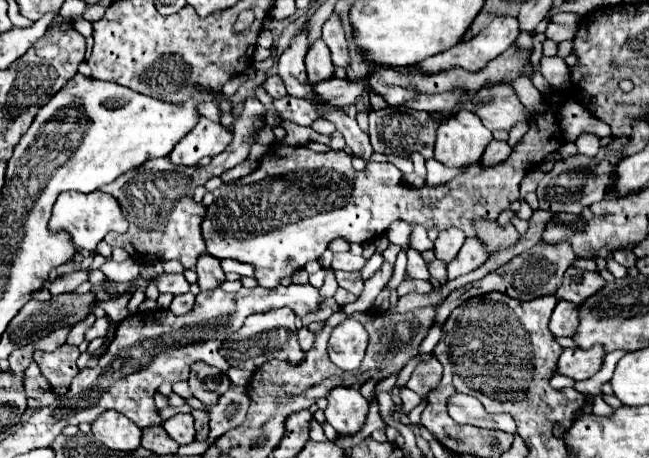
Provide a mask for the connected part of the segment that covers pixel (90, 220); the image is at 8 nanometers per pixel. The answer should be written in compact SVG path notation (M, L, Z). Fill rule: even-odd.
M67 191L61 193L55 207L53 207L53 215L49 221L49 231L67 231L71 235L71 241L83 249L83 251L95 251L97 243L109 233L109 231L117 231L117 233L125 233L127 231L127 221L121 215L119 203L103 193L103 191L93 191L93 193L77 193L77 191Z

